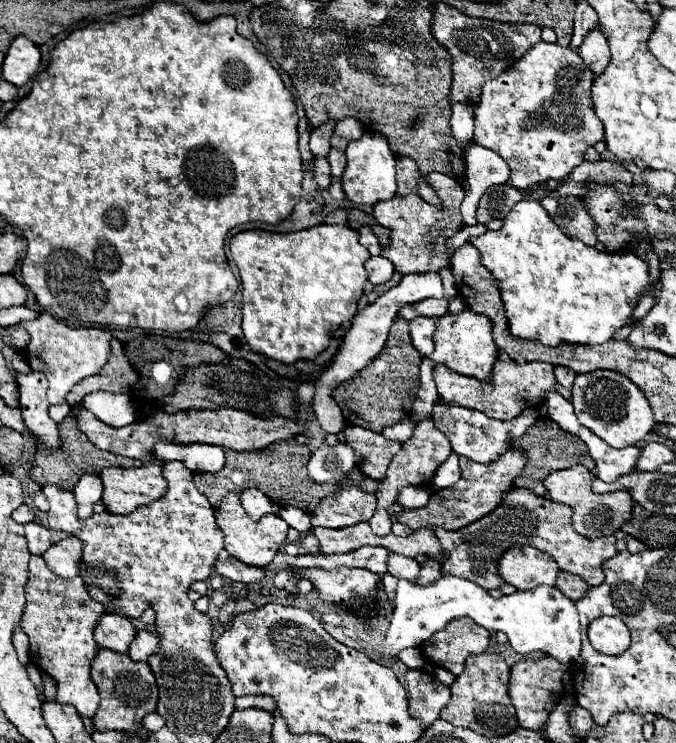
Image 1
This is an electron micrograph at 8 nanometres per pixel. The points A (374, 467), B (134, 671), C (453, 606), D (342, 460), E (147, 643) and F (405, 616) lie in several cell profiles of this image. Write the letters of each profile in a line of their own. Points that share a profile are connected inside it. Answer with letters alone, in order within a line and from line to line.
A
B
C F
D
E

